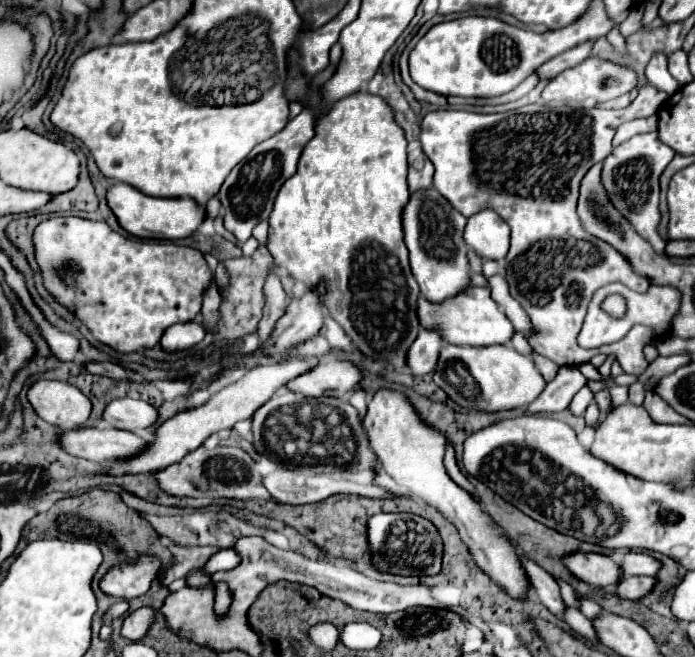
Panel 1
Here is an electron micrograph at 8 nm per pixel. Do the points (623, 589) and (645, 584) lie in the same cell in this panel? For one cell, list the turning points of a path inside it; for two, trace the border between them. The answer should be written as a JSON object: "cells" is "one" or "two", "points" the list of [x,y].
{"cells":"one","points":[[645,585]]}

